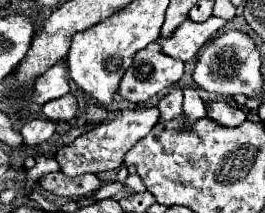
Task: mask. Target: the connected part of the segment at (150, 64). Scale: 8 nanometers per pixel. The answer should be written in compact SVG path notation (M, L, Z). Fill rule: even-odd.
M156 39L136 53L132 67L120 81L118 93L122 99L140 105L158 95L162 89L178 83L182 73L184 63L180 63L180 59L168 57Z

